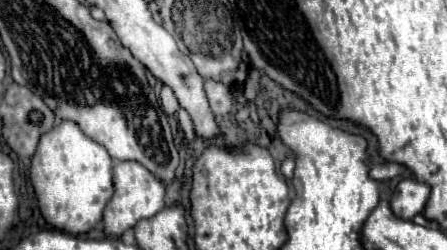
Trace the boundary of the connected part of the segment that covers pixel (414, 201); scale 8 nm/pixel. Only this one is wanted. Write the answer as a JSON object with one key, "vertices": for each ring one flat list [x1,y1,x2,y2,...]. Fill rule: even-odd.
{"vertices":[[403,179,391,197,391,211,401,219,413,219,423,211,429,193,431,189,427,183,417,179]]}

